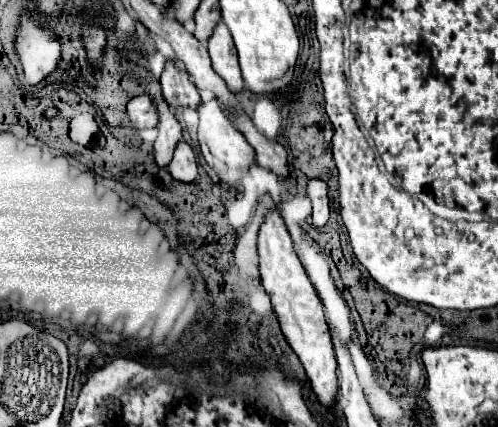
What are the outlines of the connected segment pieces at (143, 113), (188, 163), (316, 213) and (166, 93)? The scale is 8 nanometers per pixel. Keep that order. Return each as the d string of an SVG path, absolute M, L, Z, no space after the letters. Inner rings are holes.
M139 95L139 97L133 97L129 103L127 103L127 113L129 113L129 119L131 119L131 125L135 129L149 129L149 127L155 127L157 125L157 109L151 101L151 97L145 97L145 95Z
M185 141L177 143L177 149L175 149L173 159L167 165L167 169L173 175L173 179L183 181L183 183L191 183L197 177L197 159L195 159L195 153L189 147L189 143L185 143Z
M311 179L307 195L313 203L313 225L323 227L329 221L329 187L323 179Z
M171 59L165 63L165 71L161 75L161 85L163 85L163 97L169 107L197 109L197 105L201 105L197 87L189 81L185 71L175 67L175 63Z

